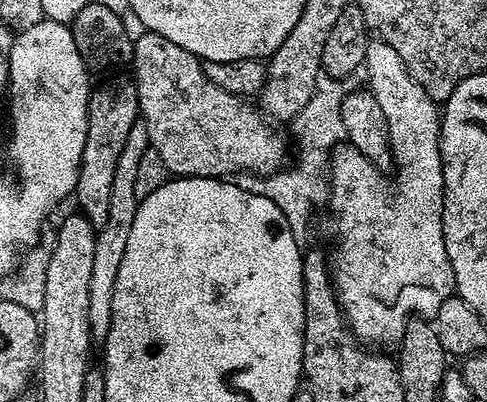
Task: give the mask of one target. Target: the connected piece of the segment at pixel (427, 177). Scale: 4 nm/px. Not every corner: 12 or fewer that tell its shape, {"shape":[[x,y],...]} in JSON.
{"shape":[[378,38],[393,175],[331,149],[329,271],[355,339],[395,346],[455,292],[441,108]]}

